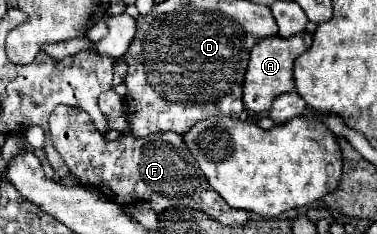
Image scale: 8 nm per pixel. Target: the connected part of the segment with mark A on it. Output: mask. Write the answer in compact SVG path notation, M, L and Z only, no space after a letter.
M308 33L308 43L306 43L306 35L296 35L296 37L264 37L250 53L250 61L248 61L248 69L244 75L244 105L246 109L254 111L254 113L262 113L268 111L274 103L274 99L282 93L294 91L294 59L298 55L302 55L308 47L312 45L312 35Z

